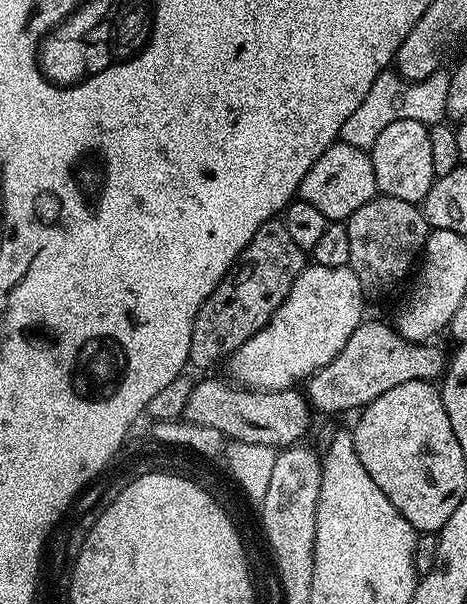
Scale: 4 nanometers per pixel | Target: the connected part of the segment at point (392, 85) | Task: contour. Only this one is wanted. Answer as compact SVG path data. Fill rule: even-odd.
M385 70L369 86L369 94L365 94L365 102L345 118L345 126L341 126L339 140L349 146L357 146L364 150L369 150L373 142L377 142L381 130L389 126L392 122L402 120L412 120L421 122L428 126L441 124L447 120L445 101L449 95L449 75L446 71L434 72L429 78L424 80L407 80L394 70Z

